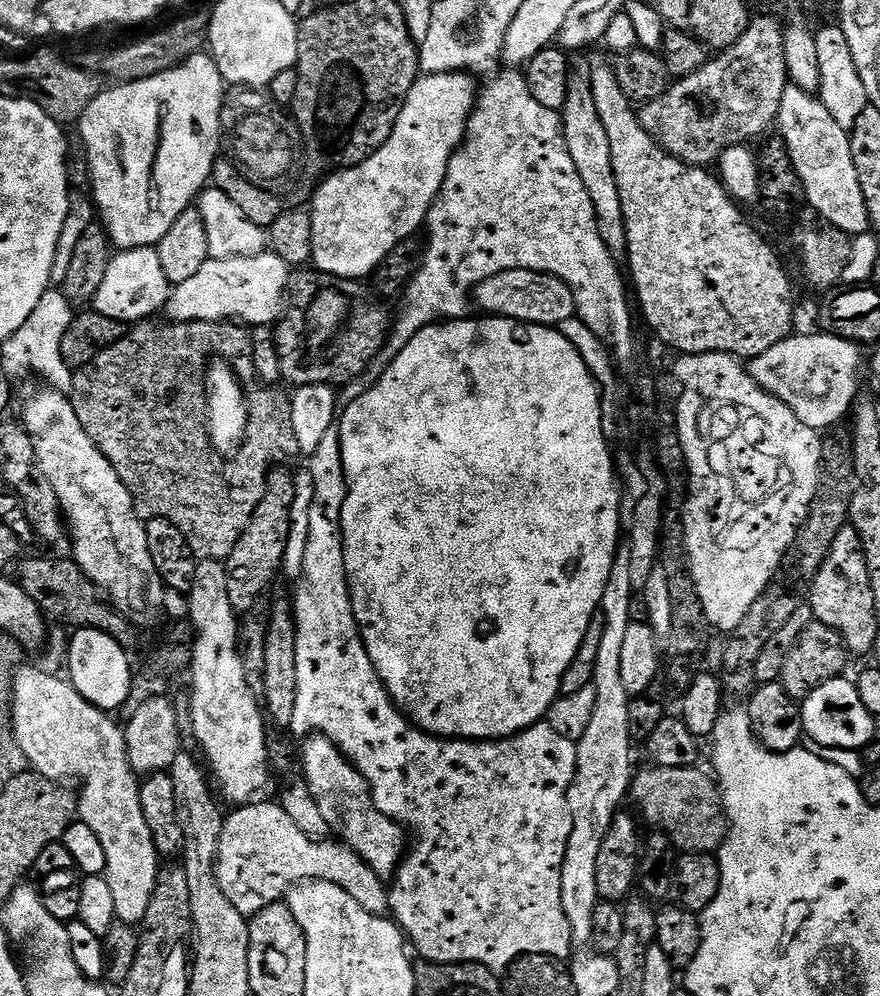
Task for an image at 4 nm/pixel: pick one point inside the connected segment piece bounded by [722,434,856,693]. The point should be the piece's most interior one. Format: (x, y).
(791, 586)

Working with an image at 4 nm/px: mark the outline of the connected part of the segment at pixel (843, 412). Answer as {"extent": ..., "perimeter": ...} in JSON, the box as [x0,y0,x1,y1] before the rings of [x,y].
{"extent":[746,334,860,430],"perimeter":[[[790,334],[778,346],[770,346],[766,354],[758,354],[754,359],[747,361],[746,367],[749,374],[774,398],[781,400],[806,426],[817,430],[832,430],[840,419],[851,413],[857,399],[856,375],[860,372],[860,352],[851,340],[843,340],[841,336],[820,334],[824,336],[796,336]]]}

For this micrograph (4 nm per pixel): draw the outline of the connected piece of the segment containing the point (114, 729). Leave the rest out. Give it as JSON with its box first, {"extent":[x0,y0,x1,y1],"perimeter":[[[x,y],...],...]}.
{"extent":[12,666,162,925],"perimeter":[[[24,666],[12,679],[12,729],[22,754],[26,754],[29,765],[46,778],[61,782],[72,782],[81,776],[84,785],[78,788],[78,816],[102,842],[104,851],[104,880],[110,886],[114,898],[114,910],[119,923],[139,925],[150,907],[156,877],[162,871],[162,860],[154,846],[150,826],[142,814],[140,780],[133,772],[128,760],[128,747],[124,741],[124,728],[112,721],[113,717],[101,708],[95,708],[78,690],[72,681],[63,675],[51,676],[40,668]]]}

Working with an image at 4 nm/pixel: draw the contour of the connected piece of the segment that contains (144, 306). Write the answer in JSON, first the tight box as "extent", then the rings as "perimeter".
{"extent":[94,247,170,322],"perimeter":[[[155,247],[129,248],[115,253],[106,270],[106,279],[98,286],[94,301],[95,311],[106,314],[106,318],[118,318],[125,322],[144,322],[156,311],[167,305],[170,283],[162,270],[162,263]]]}

